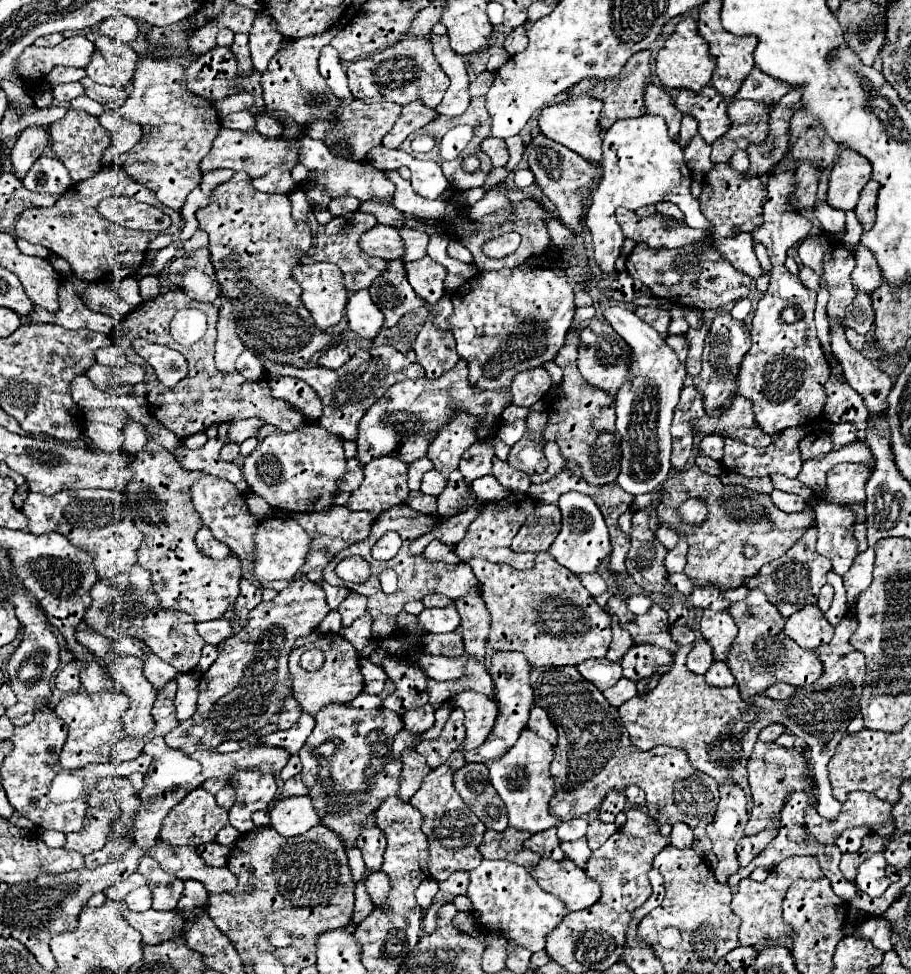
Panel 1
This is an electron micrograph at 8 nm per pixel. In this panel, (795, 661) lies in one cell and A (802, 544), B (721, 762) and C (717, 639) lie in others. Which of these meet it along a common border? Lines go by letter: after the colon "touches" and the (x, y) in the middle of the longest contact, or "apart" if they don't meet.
A: touches (770, 601)
B: touches (822, 672)
C: touches (736, 634)

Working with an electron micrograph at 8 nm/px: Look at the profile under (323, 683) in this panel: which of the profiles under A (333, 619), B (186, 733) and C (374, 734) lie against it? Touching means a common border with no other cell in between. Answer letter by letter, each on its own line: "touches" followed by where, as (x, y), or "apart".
A: touches (331, 633)
B: touches (288, 670)
C: touches (328, 705)

